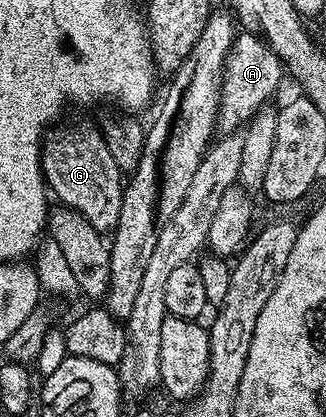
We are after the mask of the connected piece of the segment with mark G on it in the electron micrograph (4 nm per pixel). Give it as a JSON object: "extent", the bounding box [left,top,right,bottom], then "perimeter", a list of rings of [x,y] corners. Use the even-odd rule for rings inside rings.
{"extent":[42,124,124,233],"perimeter":[[[82,124],[79,128],[62,128],[53,132],[42,141],[42,177],[49,191],[58,195],[59,205],[79,212],[98,232],[113,233],[120,218],[124,173],[112,159],[101,131]]]}

